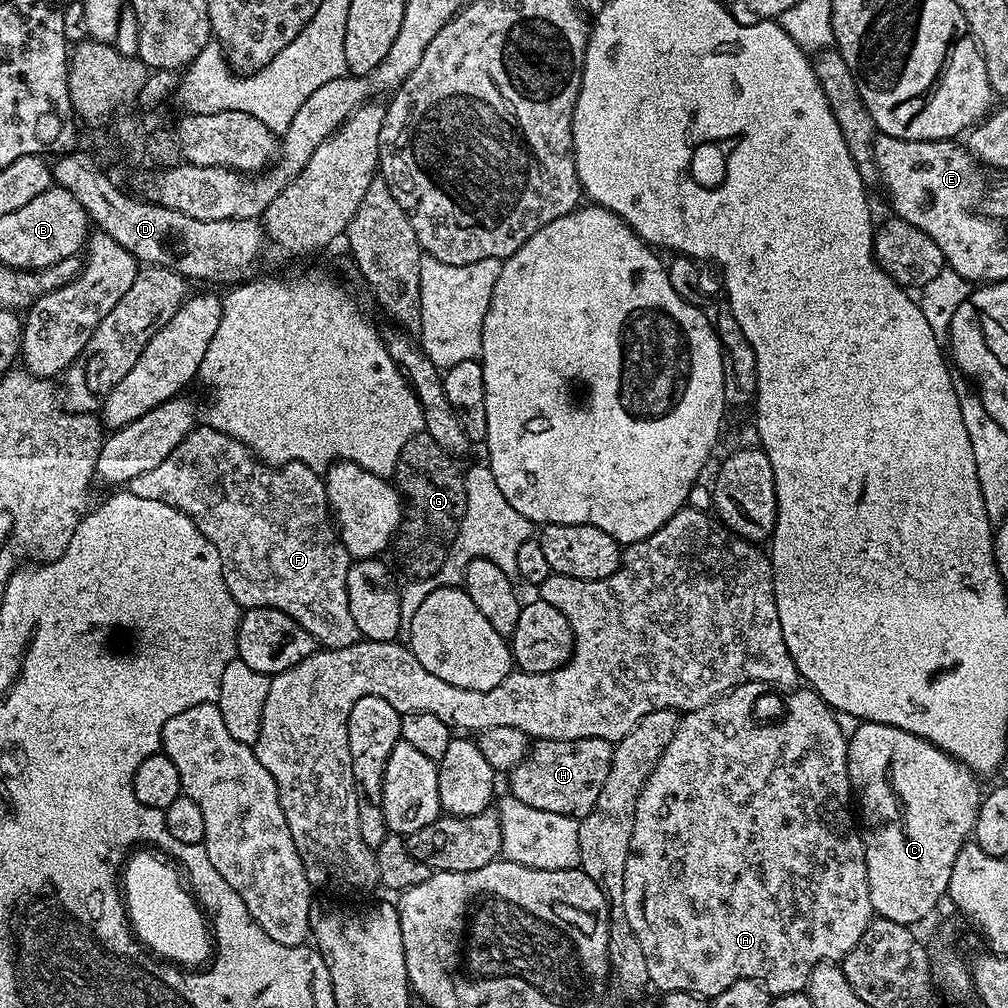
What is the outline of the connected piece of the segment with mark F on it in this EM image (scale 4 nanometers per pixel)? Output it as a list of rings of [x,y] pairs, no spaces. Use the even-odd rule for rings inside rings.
[[[211,426],[200,427],[193,427],[192,432],[186,434],[186,438],[182,438],[182,442],[178,442],[178,446],[174,446],[174,450],[170,450],[170,454],[166,454],[166,458],[162,458],[162,462],[158,462],[158,466],[154,466],[154,470],[146,470],[146,474],[138,474],[138,478],[130,481],[126,485],[127,491],[138,494],[138,498],[150,498],[158,502],[166,502],[178,511],[187,514],[194,521],[198,530],[202,530],[202,534],[206,534],[206,538],[212,543],[214,550],[218,550],[218,558],[222,558],[222,570],[226,584],[241,609],[277,608],[282,610],[287,616],[297,620],[324,648],[348,648],[357,643],[361,639],[361,634],[358,626],[354,626],[354,618],[350,618],[350,602],[348,601],[348,587],[346,586],[350,557],[344,549],[344,543],[340,541],[335,523],[330,515],[328,495],[324,485],[325,477],[317,469],[311,468],[309,464],[299,462],[283,466],[266,464],[262,460],[257,460],[246,445],[232,439],[226,433],[219,432]]]

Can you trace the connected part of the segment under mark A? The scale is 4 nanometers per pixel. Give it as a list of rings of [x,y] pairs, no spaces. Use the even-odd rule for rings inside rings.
[[[740,684],[737,688],[723,692],[721,696],[715,696],[706,706],[695,708],[692,712],[683,713],[680,716],[680,725],[674,734],[674,738],[670,738],[670,746],[666,746],[662,758],[654,766],[650,778],[645,782],[644,789],[640,792],[639,798],[636,799],[634,834],[630,838],[630,850],[626,858],[624,905],[626,906],[626,918],[630,922],[630,930],[634,930],[634,938],[638,938],[638,946],[642,946],[642,958],[646,958],[646,970],[648,971],[651,987],[660,988],[661,993],[692,992],[696,996],[715,998],[718,994],[722,994],[722,990],[726,990],[726,986],[734,986],[734,982],[739,980],[756,980],[763,984],[765,990],[773,997],[789,996],[792,992],[804,992],[807,989],[808,979],[814,970],[814,966],[825,962],[843,961],[844,955],[850,950],[854,950],[854,946],[858,946],[858,942],[864,936],[866,926],[874,919],[872,903],[870,902],[870,886],[868,885],[868,875],[866,874],[864,837],[857,821],[854,819],[854,793],[852,783],[848,777],[848,737],[842,734],[842,730],[838,730],[838,722],[833,709],[829,708],[828,703],[817,692],[813,692],[807,686],[797,687],[787,693],[788,713],[781,720],[776,720],[773,724],[759,724],[752,711],[756,708],[756,699],[759,698],[760,692],[762,692],[762,688],[759,684]]]

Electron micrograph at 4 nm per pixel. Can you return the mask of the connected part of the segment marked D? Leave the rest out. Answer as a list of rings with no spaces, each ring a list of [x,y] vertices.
[[[132,194],[130,202],[124,202],[124,208],[108,208],[107,233],[141,265],[169,268],[189,281],[233,279],[236,282],[243,279],[244,269],[251,266],[260,252],[260,243],[263,245],[266,240],[265,233],[256,220],[199,220],[161,204],[145,202]]]

